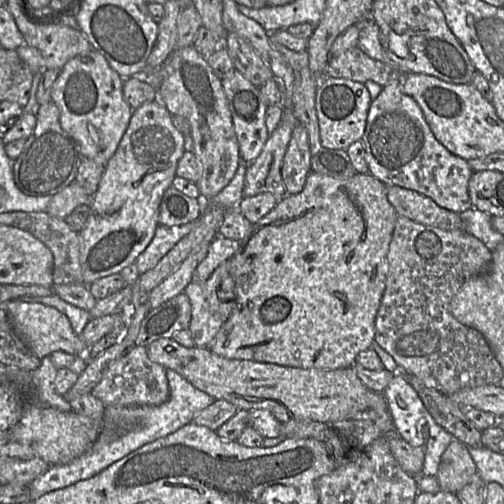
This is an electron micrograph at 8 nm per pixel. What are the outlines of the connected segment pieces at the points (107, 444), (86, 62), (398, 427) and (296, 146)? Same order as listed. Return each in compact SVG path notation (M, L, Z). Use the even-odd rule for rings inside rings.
M165 370L169 385L167 401L158 406L105 406L103 427L97 441L82 456L68 464L51 466L44 474L38 476L30 484L31 501L95 476L140 447L191 423L200 411L215 401L214 398L194 387L174 370Z
M95 50L70 59L55 80L51 99L60 110L60 124L79 145L83 157L106 165L127 130L133 109L123 96L122 78Z
M400 373L399 379L393 378L392 383L393 385L383 394L387 396L385 400L393 420L394 434L399 435L409 445L423 449L424 461L420 476L436 476L443 452L450 442L456 438L435 422L416 391L405 381Z
M302 125L293 129L290 142L281 165L281 175L288 195L300 193L311 172L309 135Z

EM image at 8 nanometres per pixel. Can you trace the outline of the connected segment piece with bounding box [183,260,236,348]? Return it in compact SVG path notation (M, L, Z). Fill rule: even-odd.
M230 260L222 262L203 284L191 282L184 289L191 303L191 321L188 331L195 347L209 348L222 325L236 307L235 300L220 301L217 291L221 281L230 269ZM220 305L219 312L213 313Z

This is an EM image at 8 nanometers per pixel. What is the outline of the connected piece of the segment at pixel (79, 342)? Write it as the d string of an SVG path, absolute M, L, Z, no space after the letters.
M19 300L9 301L1 307L7 311L21 340L40 360L55 351L62 351L75 356L86 355L86 345L82 337L75 334L68 317L57 309L40 303L27 303Z

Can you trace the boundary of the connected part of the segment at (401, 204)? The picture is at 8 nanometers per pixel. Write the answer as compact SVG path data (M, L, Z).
M387 186L387 199L398 216L442 230L463 230L460 214L438 206L433 199L400 186Z

